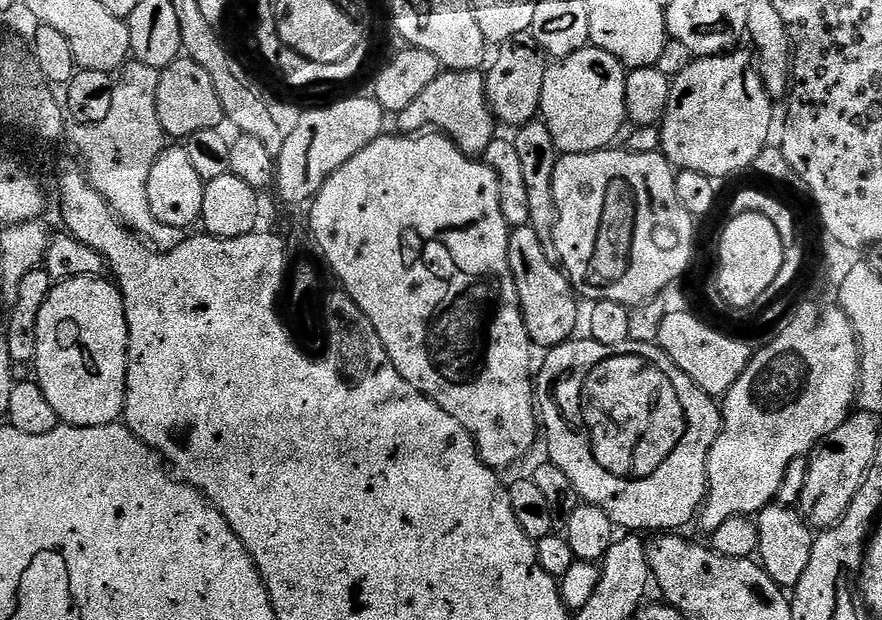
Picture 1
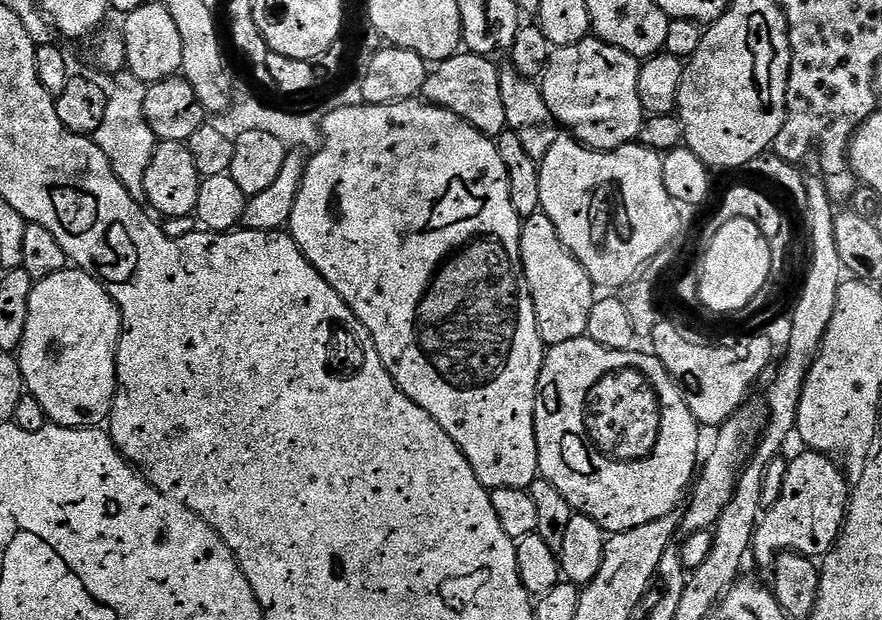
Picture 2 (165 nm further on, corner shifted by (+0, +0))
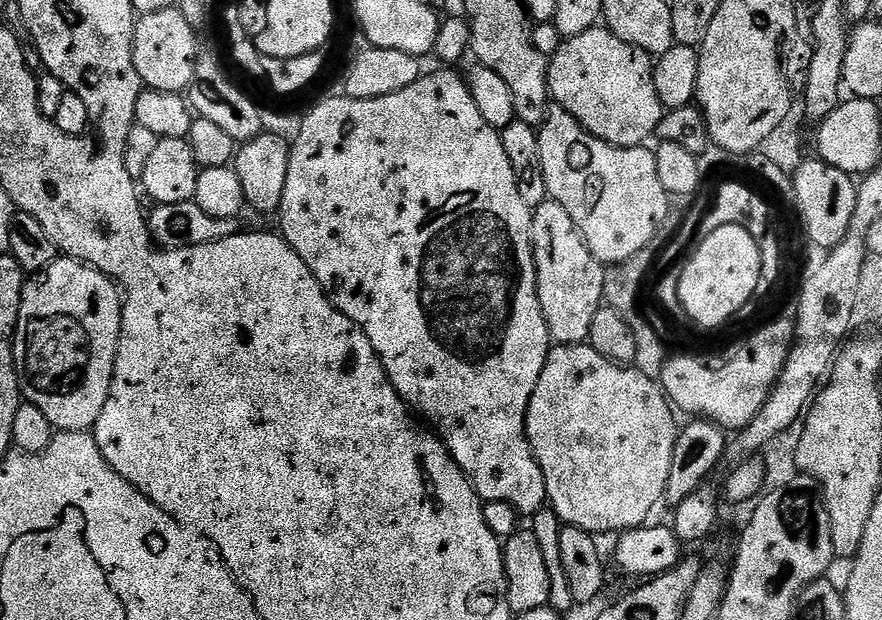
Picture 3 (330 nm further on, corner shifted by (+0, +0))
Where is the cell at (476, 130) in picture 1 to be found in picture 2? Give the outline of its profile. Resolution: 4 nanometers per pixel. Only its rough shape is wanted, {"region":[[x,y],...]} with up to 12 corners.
{"region":[[464,50],[429,71],[423,99],[499,138],[500,68]]}

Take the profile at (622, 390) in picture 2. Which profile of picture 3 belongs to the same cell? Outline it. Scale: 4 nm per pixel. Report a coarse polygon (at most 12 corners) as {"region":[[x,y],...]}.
{"region":[[553,347],[524,428],[561,524],[619,534],[665,499],[664,389]]}

